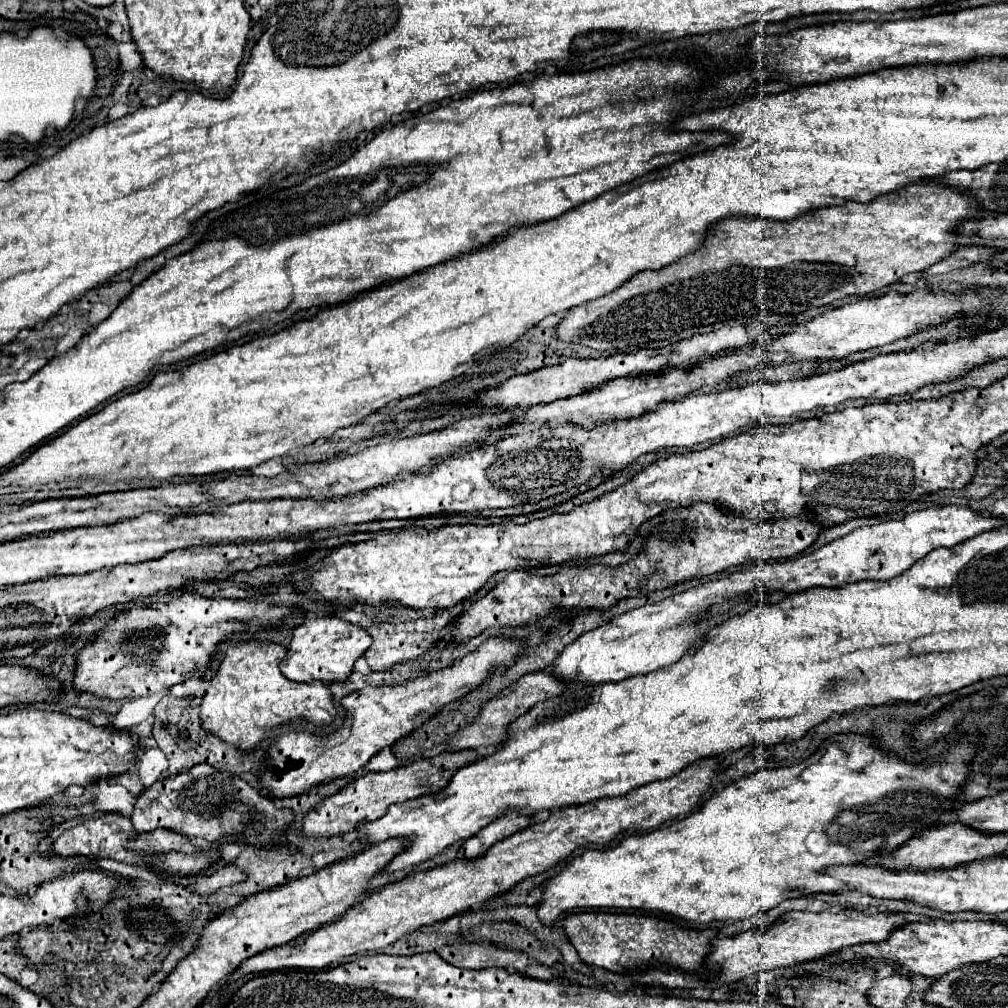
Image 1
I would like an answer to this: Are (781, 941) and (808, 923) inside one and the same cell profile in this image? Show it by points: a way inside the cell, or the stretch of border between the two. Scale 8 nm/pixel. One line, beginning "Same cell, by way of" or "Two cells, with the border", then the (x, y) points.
Same cell, by way of (783, 938)

